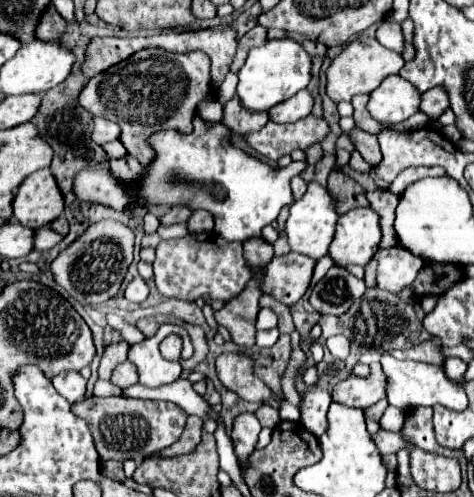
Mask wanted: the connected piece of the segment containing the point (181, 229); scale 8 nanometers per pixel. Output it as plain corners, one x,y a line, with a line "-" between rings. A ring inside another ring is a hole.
178,223
178,225
170,225
170,227
158,227
158,235
160,239
178,239
182,235
186,235
188,229
186,229
186,223

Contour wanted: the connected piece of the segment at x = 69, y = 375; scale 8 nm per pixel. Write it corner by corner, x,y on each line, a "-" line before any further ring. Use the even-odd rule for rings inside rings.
66,371
60,373
52,379
54,389
68,401
68,403
76,403
80,399
84,399
86,393
86,379
82,379
80,373
76,371

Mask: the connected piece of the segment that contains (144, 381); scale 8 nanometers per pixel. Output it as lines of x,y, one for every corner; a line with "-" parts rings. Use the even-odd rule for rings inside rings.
162,325
154,337
144,339
142,343
130,347
128,359
138,369
138,383
140,385
156,389
156,387
174,383
182,375
182,365
164,359
158,351
158,345
162,343
162,339
172,333
182,337
182,359
188,359
192,355
192,343
190,343
188,333
178,325

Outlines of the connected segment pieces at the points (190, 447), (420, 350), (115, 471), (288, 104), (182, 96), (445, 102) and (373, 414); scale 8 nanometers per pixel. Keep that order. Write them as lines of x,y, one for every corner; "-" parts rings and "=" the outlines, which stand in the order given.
188,417
186,429
184,429
180,441
170,445
168,449
162,449
158,455
172,457
172,455
182,455
182,453
192,453
200,441
202,441
202,419
200,417
=
426,339
420,345
412,347
412,349
404,349
404,351
392,351
390,355
394,355
396,359
414,359
414,361
424,361
424,363
438,363
442,365
442,361
446,359
440,345
434,343
434,339
=
104,461
100,473
112,481
124,481
124,471
122,471
122,463
120,461
=
302,89
300,93
296,93
296,97
290,97
288,101
274,105
268,115
270,121
274,123
296,123
298,119
304,119
310,115
312,111
312,95
308,93
308,89
=
152,47
88,79
78,95
78,103
92,115
116,121
120,125
118,139
122,145
146,165
152,159
146,137
170,127
190,133
196,105
204,97
212,97
210,59
206,53
170,53
=
444,87
428,89
426,93
422,93
420,111
424,111
430,119
438,119
450,107
450,99
446,95
448,95
448,91
=
384,399
384,401
378,401
378,403
370,405
370,407
366,407
366,409
364,409
364,415
366,415
366,419
378,421
378,419
384,415
386,407
388,407
388,401
386,401
386,399

